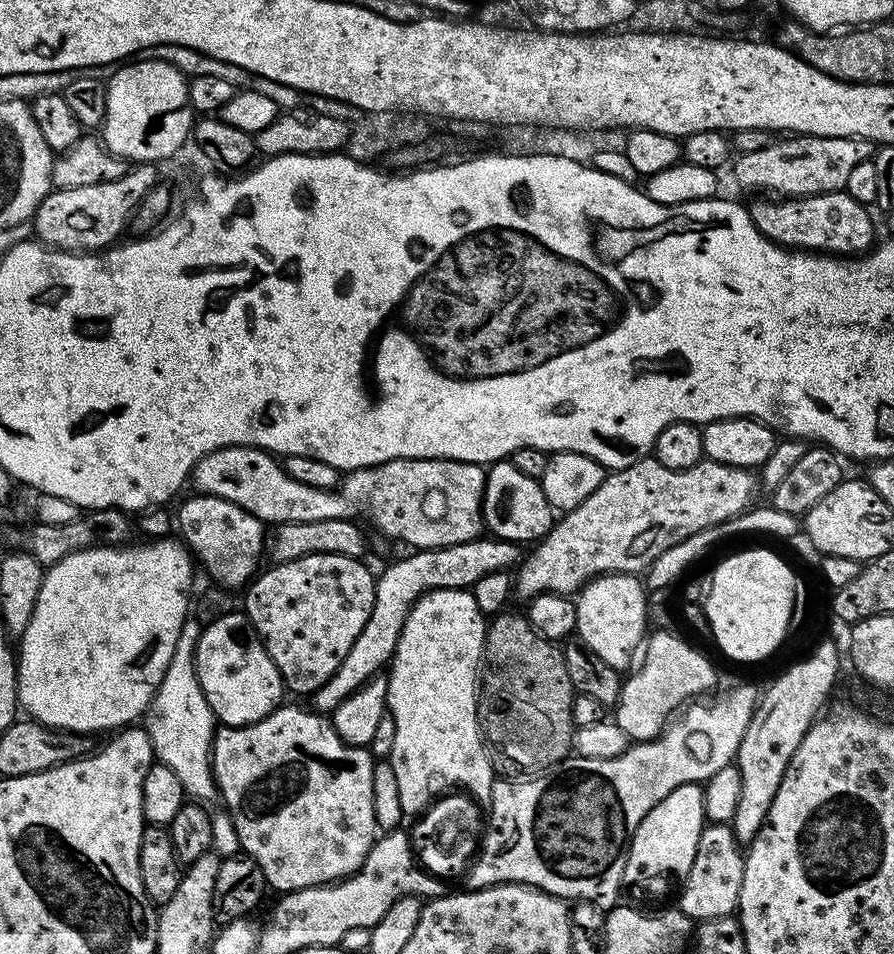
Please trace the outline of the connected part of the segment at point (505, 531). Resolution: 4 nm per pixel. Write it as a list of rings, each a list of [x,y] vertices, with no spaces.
[[[505,458],[496,461],[487,469],[484,477],[484,501],[482,502],[482,524],[485,529],[488,528],[493,537],[497,540],[510,540],[513,542],[539,542],[544,539],[546,533],[550,531],[554,523],[554,510],[550,502],[546,502],[546,494],[542,494],[542,486],[539,480],[526,478],[518,466],[512,464],[511,459]]]

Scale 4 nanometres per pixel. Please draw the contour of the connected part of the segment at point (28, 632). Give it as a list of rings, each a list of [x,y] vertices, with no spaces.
[[[152,538],[146,543],[133,546],[93,546],[91,548],[78,548],[76,551],[71,552],[66,558],[62,558],[57,564],[51,565],[44,573],[44,581],[42,582],[42,590],[38,594],[38,602],[34,606],[34,614],[30,618],[30,626],[26,626],[26,630],[19,637],[18,640],[18,663],[16,666],[16,681],[20,683],[18,686],[18,694],[20,695],[18,704],[21,709],[24,708],[31,719],[36,720],[39,724],[45,724],[51,728],[61,728],[64,732],[79,732],[81,734],[93,734],[92,732],[108,732],[113,730],[123,729],[125,726],[131,725],[133,722],[145,715],[148,711],[148,705],[152,703],[154,694],[158,690],[158,686],[162,682],[162,678],[166,674],[166,670],[170,666],[170,658],[174,658],[174,646],[178,646],[178,638],[182,634],[182,630],[186,627],[186,620],[190,612],[190,589],[188,587],[192,584],[192,564],[194,565],[193,557],[190,555],[189,549],[185,547],[179,539],[172,540],[173,538]]]

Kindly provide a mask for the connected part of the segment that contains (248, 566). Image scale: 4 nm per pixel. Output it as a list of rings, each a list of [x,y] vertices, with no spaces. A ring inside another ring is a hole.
[[[192,494],[192,497],[180,508],[180,520],[178,516],[178,532],[183,543],[190,549],[191,555],[197,561],[204,563],[204,568],[213,576],[211,578],[217,585],[225,590],[232,588],[243,589],[257,575],[261,567],[260,555],[266,552],[266,524],[252,512],[239,508],[237,501],[222,496],[205,496],[203,494]]]

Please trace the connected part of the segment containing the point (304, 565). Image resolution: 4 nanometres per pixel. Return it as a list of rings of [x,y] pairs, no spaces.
[[[310,554],[294,562],[272,564],[268,569],[265,567],[247,585],[243,593],[243,611],[253,633],[260,637],[274,666],[278,666],[278,674],[284,679],[284,687],[289,693],[297,692],[304,698],[311,697],[336,673],[338,666],[342,666],[342,658],[350,654],[350,646],[358,642],[358,634],[362,634],[370,618],[370,610],[374,610],[377,581],[374,572],[372,576],[364,562],[355,556]]]

